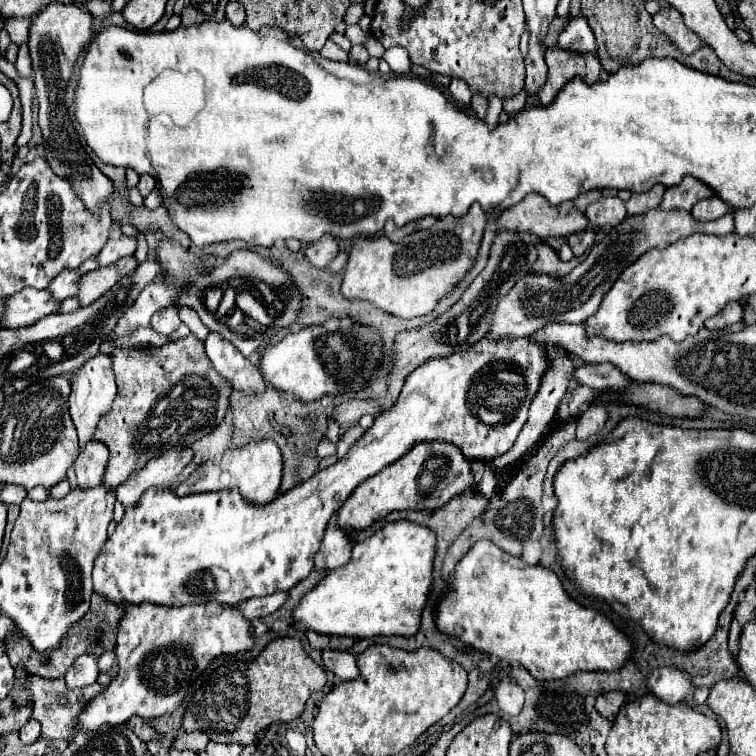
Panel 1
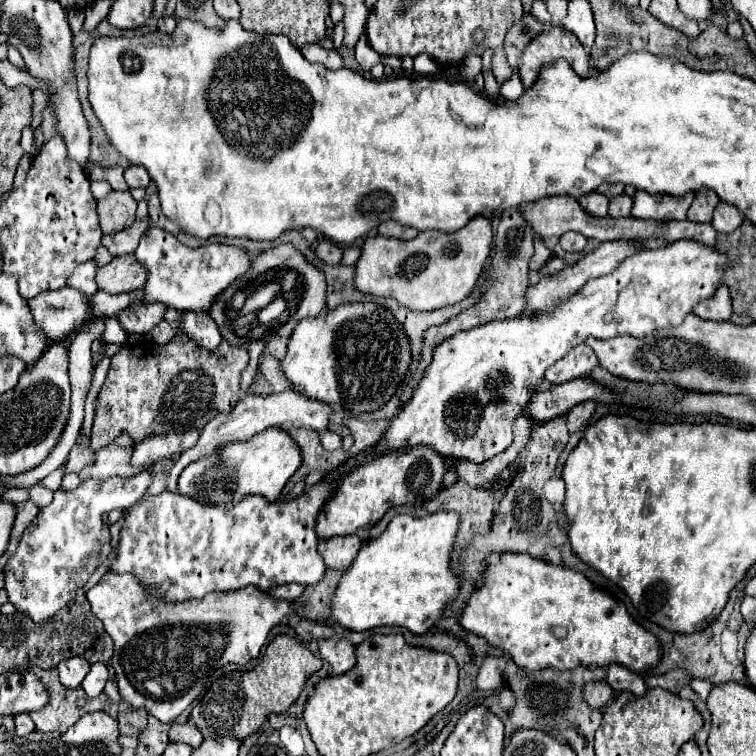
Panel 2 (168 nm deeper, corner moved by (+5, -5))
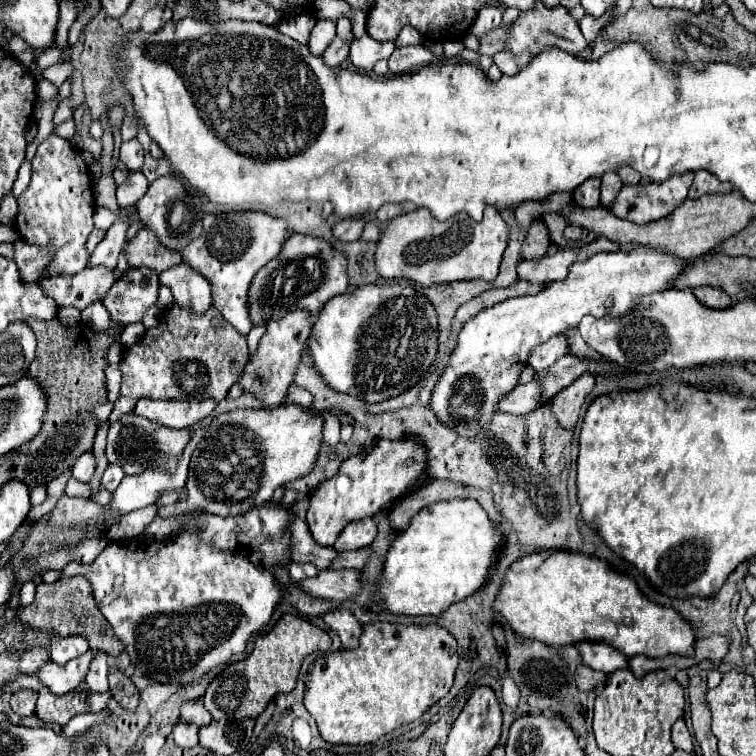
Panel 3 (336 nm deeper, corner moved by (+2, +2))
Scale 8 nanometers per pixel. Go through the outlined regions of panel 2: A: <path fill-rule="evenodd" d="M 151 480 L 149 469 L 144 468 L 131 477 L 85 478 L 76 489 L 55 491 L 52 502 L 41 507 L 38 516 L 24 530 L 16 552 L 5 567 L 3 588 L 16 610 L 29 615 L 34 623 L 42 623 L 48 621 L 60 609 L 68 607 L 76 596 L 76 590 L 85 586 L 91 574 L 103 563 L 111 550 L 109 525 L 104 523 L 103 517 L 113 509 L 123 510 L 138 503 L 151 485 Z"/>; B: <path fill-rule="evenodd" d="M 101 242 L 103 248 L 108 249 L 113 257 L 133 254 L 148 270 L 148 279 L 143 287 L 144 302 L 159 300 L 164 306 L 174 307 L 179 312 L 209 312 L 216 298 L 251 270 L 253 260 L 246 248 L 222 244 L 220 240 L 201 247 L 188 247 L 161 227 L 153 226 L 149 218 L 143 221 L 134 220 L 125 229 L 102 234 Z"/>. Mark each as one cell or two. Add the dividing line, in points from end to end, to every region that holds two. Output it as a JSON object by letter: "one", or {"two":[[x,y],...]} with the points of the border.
{"A":"one","B":{"two":[[152,225],[139,238],[134,253]]}}

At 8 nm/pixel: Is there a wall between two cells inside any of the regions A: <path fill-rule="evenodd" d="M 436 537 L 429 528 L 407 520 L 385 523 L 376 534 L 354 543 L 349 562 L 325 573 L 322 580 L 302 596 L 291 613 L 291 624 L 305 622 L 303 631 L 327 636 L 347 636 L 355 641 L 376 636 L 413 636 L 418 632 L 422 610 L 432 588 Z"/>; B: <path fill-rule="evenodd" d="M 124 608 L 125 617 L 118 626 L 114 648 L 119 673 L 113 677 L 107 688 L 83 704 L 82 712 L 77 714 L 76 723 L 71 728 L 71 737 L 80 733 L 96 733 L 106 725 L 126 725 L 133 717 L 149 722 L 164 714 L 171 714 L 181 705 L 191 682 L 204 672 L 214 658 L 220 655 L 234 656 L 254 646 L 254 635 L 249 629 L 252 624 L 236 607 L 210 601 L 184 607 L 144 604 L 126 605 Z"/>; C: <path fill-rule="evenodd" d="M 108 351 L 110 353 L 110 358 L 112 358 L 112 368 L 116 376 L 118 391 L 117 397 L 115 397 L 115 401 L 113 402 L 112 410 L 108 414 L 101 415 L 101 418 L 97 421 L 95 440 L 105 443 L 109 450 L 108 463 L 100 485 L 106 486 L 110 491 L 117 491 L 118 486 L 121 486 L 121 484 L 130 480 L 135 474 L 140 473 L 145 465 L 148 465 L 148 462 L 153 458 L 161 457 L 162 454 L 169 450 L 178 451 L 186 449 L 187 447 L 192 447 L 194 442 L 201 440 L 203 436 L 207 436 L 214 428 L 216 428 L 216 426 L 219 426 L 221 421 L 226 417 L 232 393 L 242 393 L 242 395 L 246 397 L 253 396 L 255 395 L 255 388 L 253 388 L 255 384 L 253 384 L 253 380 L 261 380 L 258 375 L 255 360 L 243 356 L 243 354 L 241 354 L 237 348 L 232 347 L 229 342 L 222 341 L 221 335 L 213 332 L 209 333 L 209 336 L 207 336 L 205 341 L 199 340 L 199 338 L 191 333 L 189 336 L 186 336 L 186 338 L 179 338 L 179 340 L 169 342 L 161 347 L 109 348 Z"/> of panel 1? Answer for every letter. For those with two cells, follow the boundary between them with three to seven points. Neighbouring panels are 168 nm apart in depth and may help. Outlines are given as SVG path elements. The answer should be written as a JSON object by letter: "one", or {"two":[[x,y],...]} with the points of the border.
{"A":"one","B":"one","C":{"two":[[204,341],[206,356],[212,367],[230,383],[235,391]]}}

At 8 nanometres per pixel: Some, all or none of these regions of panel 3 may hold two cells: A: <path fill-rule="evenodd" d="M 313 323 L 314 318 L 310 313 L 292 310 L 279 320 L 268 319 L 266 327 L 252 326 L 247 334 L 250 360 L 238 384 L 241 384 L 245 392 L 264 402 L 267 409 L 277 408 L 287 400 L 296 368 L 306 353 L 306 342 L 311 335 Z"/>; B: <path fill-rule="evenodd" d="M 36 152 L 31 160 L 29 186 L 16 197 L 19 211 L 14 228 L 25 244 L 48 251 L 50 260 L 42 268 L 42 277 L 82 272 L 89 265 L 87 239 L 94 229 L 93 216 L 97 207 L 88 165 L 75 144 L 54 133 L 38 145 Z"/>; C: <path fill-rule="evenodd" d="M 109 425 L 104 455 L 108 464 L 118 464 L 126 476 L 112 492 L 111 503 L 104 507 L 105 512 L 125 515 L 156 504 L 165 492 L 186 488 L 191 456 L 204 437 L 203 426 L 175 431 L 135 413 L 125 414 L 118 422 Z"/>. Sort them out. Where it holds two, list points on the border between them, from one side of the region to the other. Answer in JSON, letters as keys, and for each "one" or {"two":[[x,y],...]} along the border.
{"A":{"two":[[266,327],[258,343],[252,359]]},"B":"one","C":{"two":[[191,430],[190,437],[172,470],[148,468],[140,473],[126,475]]}}

